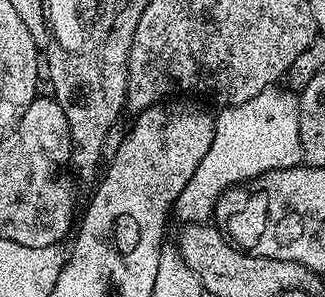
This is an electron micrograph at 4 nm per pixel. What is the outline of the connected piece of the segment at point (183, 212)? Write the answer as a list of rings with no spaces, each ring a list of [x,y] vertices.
[[[270,87],[247,103],[224,106],[215,117],[215,139],[203,155],[203,163],[191,175],[191,183],[175,202],[175,213],[185,223],[205,223],[214,216],[217,198],[230,187],[248,183],[260,173],[302,164],[299,143],[298,94],[292,88]]]

